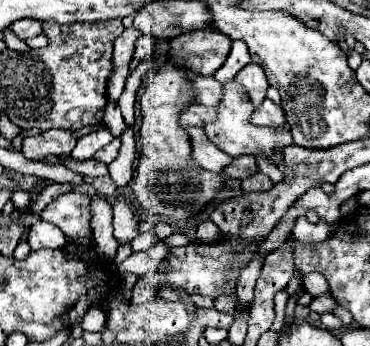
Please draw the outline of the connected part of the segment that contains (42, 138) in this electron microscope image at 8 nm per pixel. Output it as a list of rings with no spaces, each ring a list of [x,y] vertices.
[[[48,130],[38,136],[24,138],[22,154],[26,160],[42,160],[42,156],[70,156],[76,136],[70,130]]]

